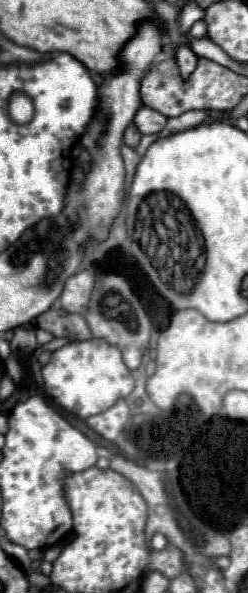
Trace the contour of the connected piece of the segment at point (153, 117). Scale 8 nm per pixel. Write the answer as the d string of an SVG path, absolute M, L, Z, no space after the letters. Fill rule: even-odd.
M140 107L136 117L134 117L134 125L138 127L140 133L160 133L166 125L166 117L150 107Z

